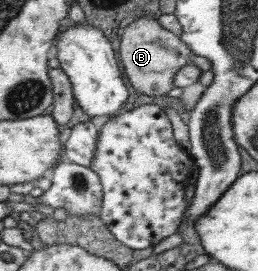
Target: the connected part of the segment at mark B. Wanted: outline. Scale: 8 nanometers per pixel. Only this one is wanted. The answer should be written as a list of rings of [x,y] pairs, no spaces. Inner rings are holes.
[[[139,17],[124,27],[117,59],[126,83],[145,95],[147,99],[155,99],[165,96],[175,87],[174,75],[180,68],[191,62],[193,55],[179,36],[168,32],[150,17]]]

